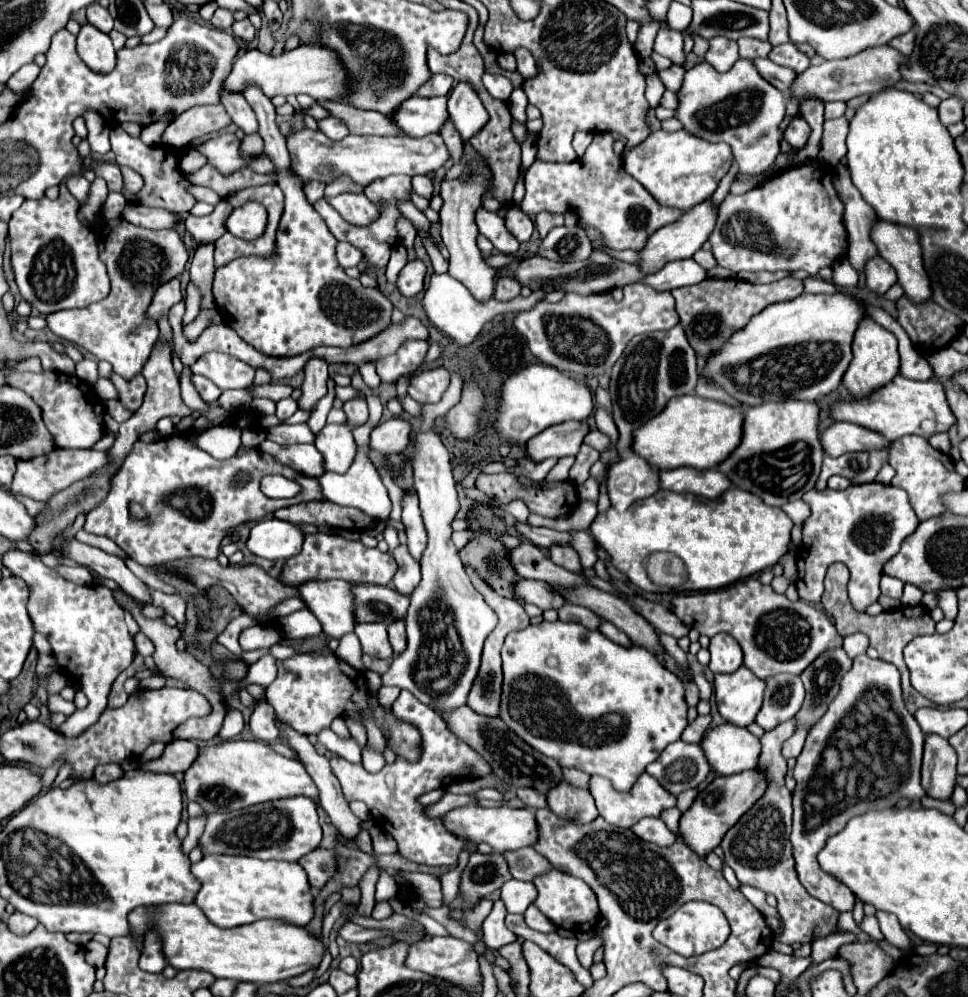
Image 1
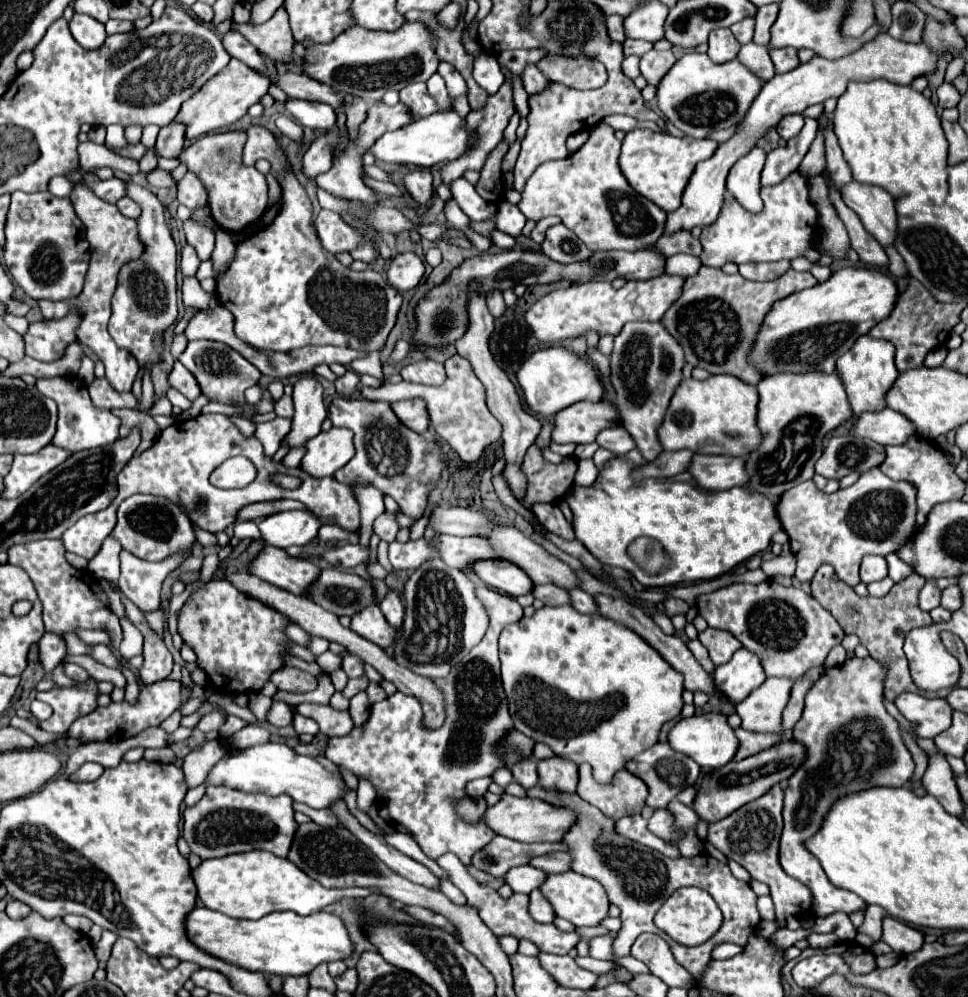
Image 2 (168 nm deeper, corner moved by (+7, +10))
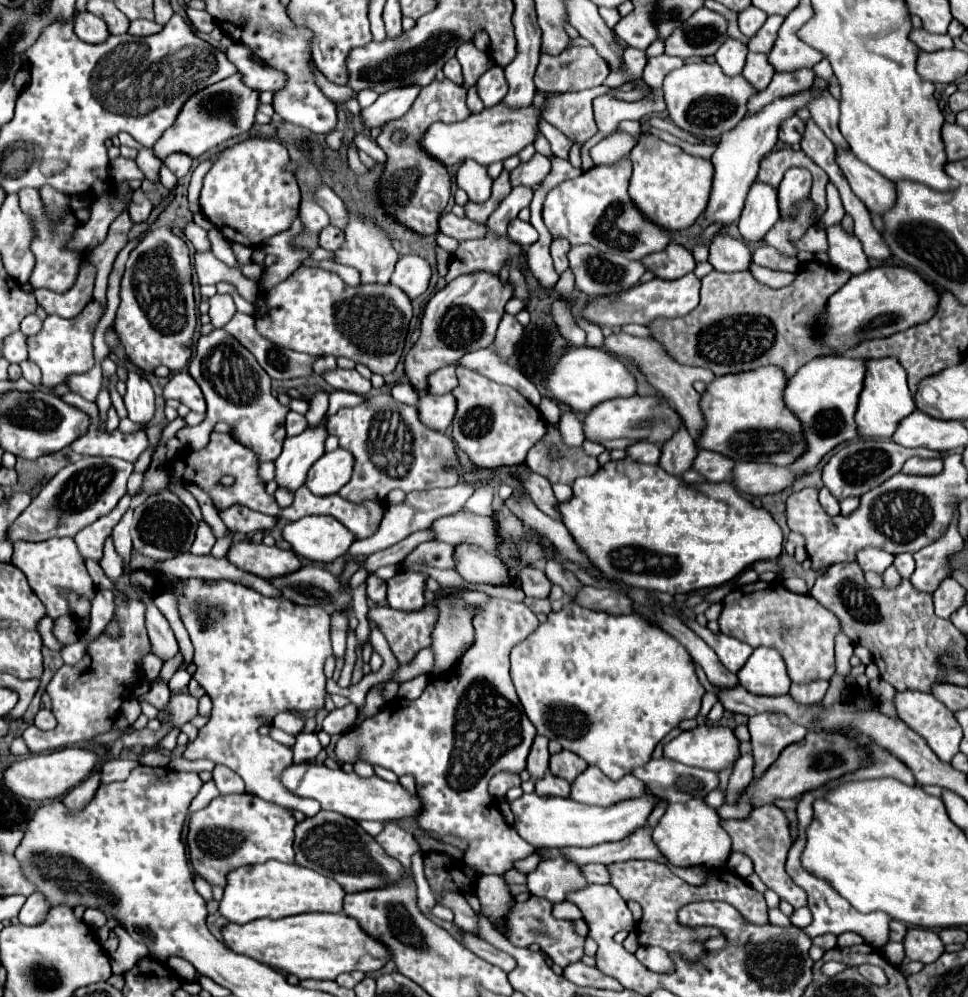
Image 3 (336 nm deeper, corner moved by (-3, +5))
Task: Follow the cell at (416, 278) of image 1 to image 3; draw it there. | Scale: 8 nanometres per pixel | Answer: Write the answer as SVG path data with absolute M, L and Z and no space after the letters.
M400 256L390 282L394 286L398 286L400 290L404 290L410 300L414 300L414 298L418 298L420 294L426 292L428 282L430 282L430 274L432 274L430 266L424 258Z

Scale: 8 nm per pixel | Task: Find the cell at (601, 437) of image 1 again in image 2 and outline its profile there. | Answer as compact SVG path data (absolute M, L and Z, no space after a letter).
M614 425L614 427L608 427L608 429L602 429L596 437L596 443L608 451L612 451L614 455L624 455L628 453L630 449L634 449L634 441L632 437L628 437L626 429L620 427L620 425Z

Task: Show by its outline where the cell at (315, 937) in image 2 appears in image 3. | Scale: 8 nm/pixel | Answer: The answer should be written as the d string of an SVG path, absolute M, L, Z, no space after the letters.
M344 912L330 914L298 914L280 920L254 920L250 924L228 924L222 928L226 946L236 954L250 956L284 974L296 974L300 980L336 980L338 974L360 970L364 974L378 972L390 960L384 942L370 938L360 924Z

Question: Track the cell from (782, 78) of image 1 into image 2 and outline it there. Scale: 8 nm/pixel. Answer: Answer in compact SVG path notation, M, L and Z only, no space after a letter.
M758 43L742 45L738 51L738 61L748 69L752 69L752 73L756 73L762 81L768 81L772 75L776 75L774 63L768 55L768 47L764 45L758 45Z

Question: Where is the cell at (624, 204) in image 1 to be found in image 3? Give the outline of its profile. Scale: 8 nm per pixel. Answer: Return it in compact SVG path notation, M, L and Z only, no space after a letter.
M624 158L624 162L616 162L614 166L594 166L582 176L550 190L542 216L552 238L566 238L570 246L590 244L602 252L622 254L630 260L640 260L652 252L664 250L672 236L638 214L628 196L630 174L632 162Z

